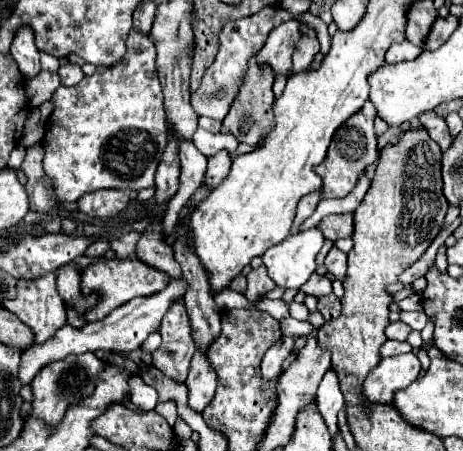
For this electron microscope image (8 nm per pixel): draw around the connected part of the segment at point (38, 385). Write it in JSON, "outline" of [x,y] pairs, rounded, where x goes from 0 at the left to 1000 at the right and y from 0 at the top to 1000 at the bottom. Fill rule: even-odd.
{"outline":[[[173,785],[173,789],[138,794],[134,803],[112,803],[69,847],[73,887],[69,887],[69,909],[56,927],[82,927],[82,931],[99,936],[104,945],[125,945],[134,936],[147,900],[173,896],[203,874],[212,829],[225,812],[229,812],[229,803],[212,798],[203,785]]]}

